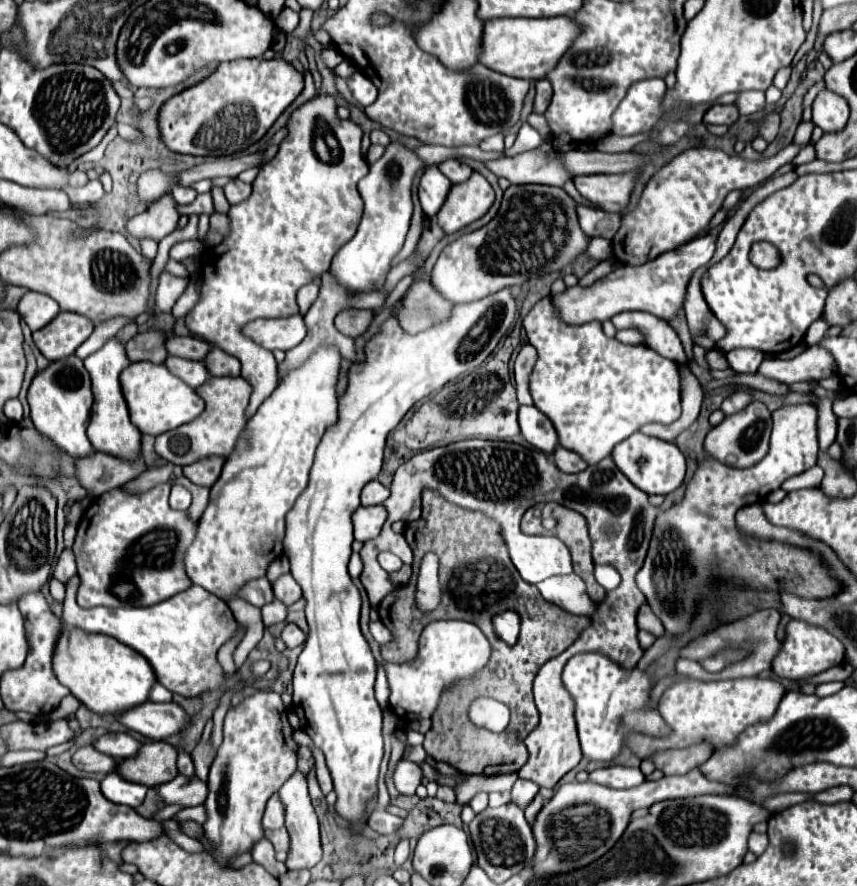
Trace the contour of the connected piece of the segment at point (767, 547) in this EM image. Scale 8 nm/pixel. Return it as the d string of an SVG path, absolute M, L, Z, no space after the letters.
M811 404L779 408L773 412L771 446L761 462L737 470L707 458L699 464L689 482L685 498L667 512L659 510L647 560L637 574L637 586L669 634L687 628L701 586L709 576L733 576L749 586L773 590L779 590L783 584L803 598L833 596L839 590L839 584L823 572L823 566L811 552L779 542L755 542L735 526L735 512L739 508L765 500L769 492L783 484L783 480L815 466L817 456L817 408L811 408Z

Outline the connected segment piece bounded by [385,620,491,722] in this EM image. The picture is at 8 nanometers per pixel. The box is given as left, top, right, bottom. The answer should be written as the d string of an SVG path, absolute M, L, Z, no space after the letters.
M433 620L429 622L419 640L419 654L407 664L385 664L389 680L389 702L393 712L409 722L431 718L439 706L443 692L461 680L477 676L491 658L491 644L483 632L465 620Z

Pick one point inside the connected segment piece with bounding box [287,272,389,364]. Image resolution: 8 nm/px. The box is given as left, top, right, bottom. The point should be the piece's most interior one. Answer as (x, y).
(332, 299)

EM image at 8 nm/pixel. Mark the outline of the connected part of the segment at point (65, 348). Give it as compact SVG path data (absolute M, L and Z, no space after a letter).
M59 312L51 324L33 332L33 342L49 362L57 362L69 358L91 332L93 324L89 318L73 312Z

